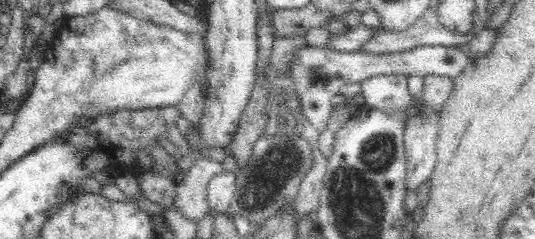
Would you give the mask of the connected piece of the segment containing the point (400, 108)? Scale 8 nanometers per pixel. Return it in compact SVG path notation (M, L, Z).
M379 74L360 82L364 106L362 111L376 110L385 117L396 118L405 127L412 118L428 114L425 101L414 98L407 85L407 76L402 74Z

